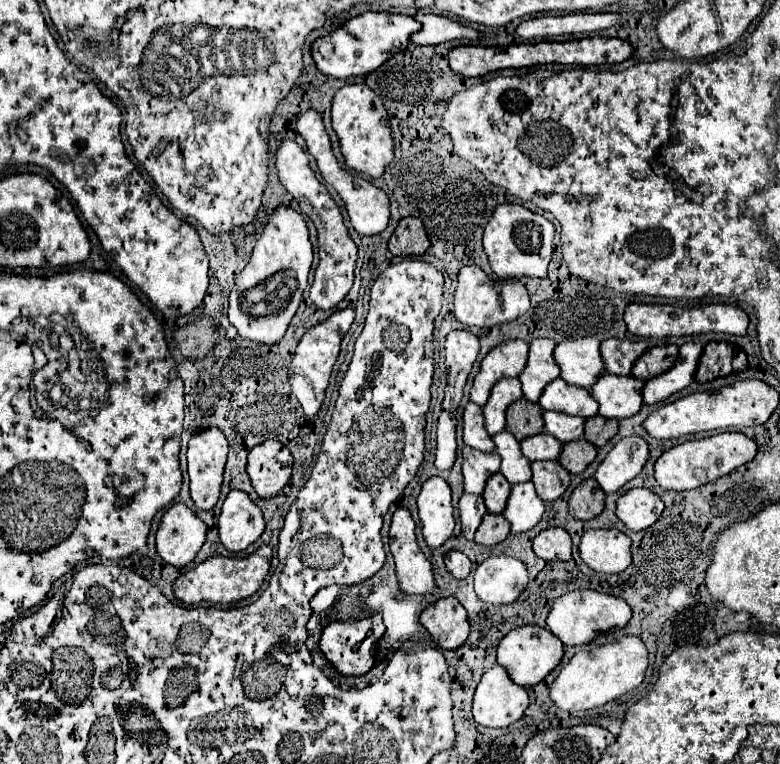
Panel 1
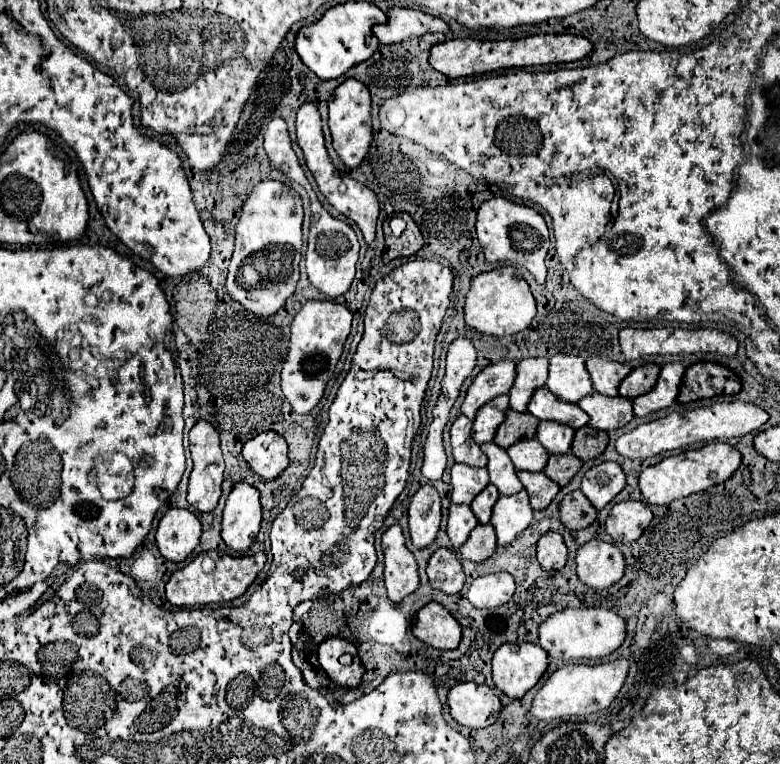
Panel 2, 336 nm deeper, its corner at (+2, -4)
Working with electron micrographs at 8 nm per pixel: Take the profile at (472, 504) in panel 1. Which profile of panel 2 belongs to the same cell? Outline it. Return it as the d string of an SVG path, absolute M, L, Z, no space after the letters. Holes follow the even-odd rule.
M452 504L450 506L450 518L448 518L448 536L458 550L470 536L470 532L478 526L476 516L470 512L470 506Z

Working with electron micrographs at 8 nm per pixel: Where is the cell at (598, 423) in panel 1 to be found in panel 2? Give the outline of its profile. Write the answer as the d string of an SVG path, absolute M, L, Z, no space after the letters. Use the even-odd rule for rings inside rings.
M588 424L588 426L582 426L576 430L572 454L586 462L590 458L600 456L606 450L606 444L608 444L608 434L602 430L596 430Z

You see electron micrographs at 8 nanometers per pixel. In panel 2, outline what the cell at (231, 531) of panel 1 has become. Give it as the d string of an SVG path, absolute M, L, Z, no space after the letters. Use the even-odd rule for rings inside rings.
M246 482L236 484L224 506L222 540L234 552L246 552L260 532L260 522L262 510L258 490Z

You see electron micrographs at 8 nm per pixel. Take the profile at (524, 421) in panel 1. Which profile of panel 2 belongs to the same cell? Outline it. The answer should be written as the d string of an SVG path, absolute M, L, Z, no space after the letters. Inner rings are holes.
M508 410L506 412L506 420L500 424L494 442L502 448L510 448L512 444L526 440L526 438L534 438L536 436L536 428L538 428L540 420L536 416L532 416L530 412L516 412L516 410Z

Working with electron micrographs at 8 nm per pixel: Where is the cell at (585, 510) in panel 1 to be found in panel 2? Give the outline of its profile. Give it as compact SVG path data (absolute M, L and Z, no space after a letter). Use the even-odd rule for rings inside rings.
M574 490L564 496L560 502L560 520L568 530L584 530L598 516L598 510L592 502L582 494L582 490Z

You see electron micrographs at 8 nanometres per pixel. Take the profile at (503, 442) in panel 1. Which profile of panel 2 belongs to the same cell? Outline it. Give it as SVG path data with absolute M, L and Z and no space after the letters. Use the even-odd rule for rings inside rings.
M486 442L480 446L482 452L488 456L488 472L490 472L490 482L500 490L500 494L516 494L522 490L522 484L516 476L516 468L510 462L508 454L504 448L500 448L494 442Z

